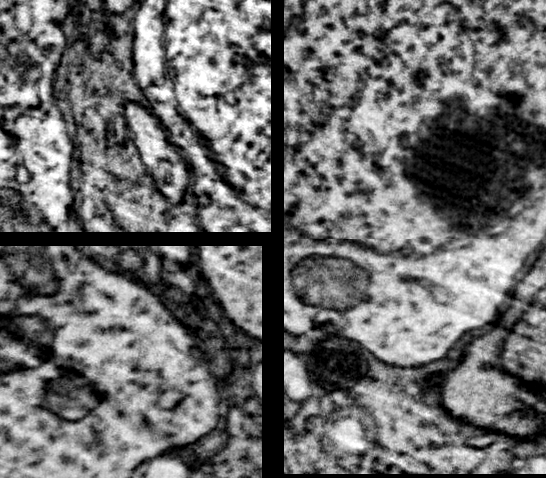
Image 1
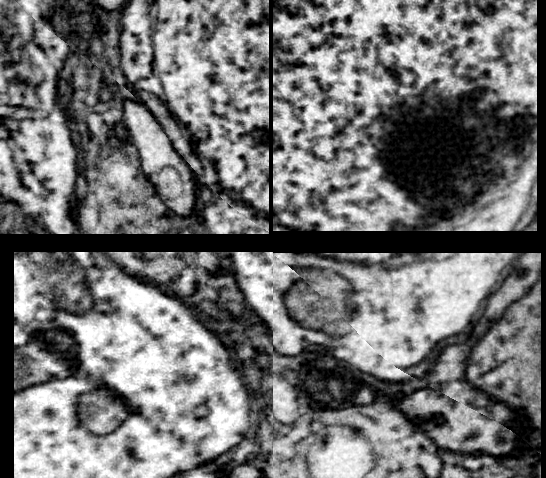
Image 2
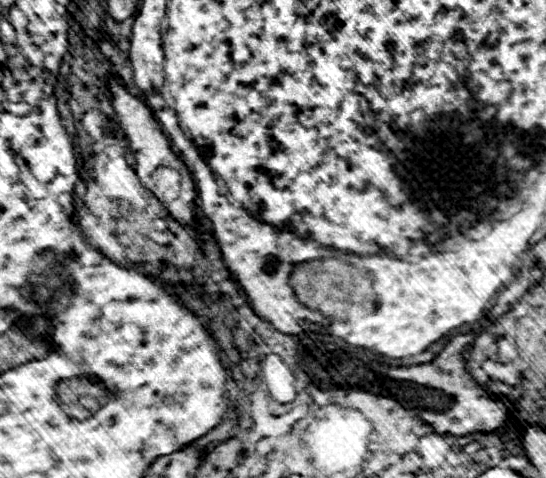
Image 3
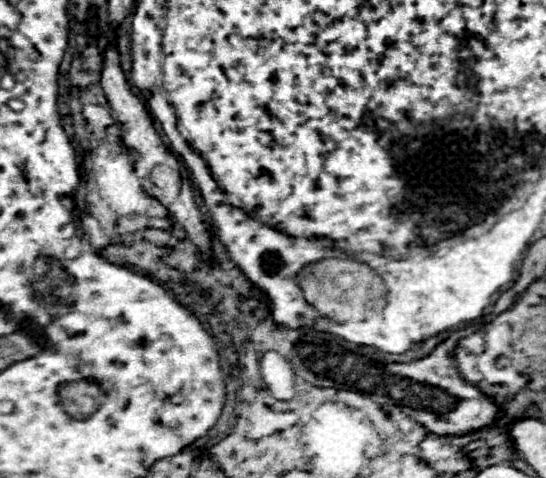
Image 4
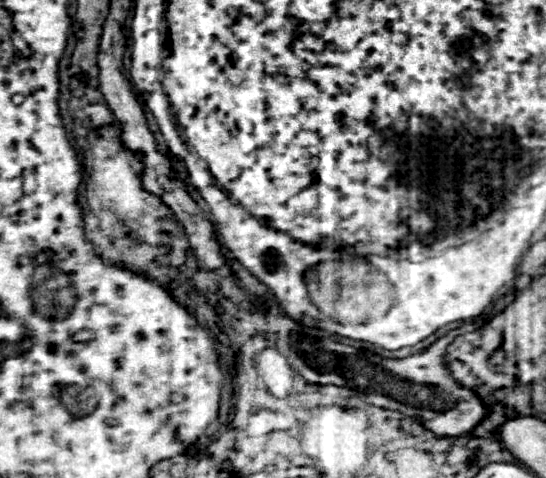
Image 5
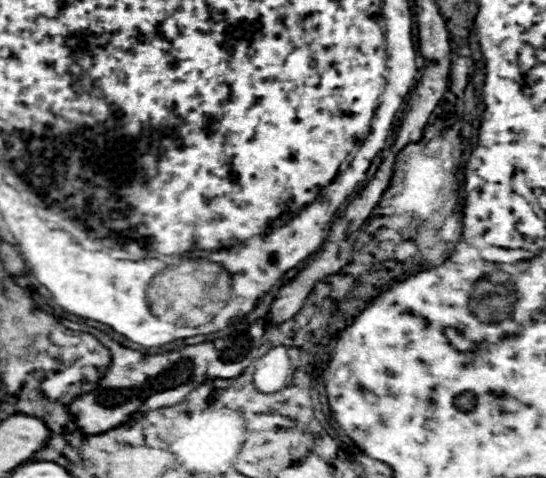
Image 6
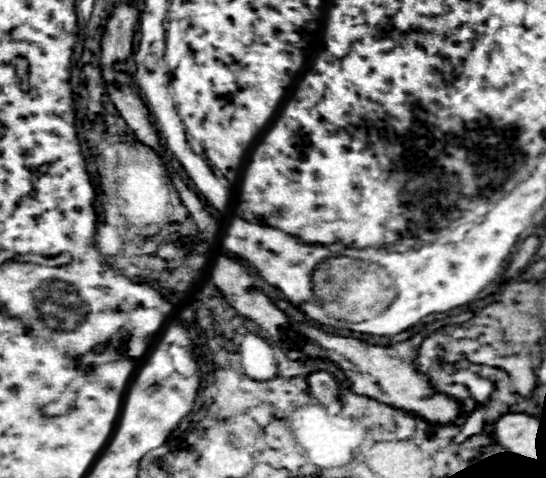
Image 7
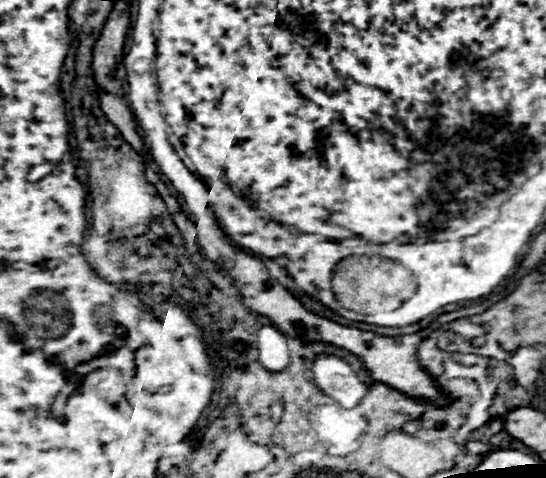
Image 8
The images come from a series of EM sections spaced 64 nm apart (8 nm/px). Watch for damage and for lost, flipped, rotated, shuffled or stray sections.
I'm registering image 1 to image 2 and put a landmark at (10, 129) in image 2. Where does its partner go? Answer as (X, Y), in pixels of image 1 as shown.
(6, 121)

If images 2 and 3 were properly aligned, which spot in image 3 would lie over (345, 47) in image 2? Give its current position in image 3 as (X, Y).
(361, 60)

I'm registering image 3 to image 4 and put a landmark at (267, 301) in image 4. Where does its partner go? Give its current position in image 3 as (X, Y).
(267, 301)

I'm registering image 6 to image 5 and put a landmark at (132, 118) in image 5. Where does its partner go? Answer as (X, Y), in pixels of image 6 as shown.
(413, 118)

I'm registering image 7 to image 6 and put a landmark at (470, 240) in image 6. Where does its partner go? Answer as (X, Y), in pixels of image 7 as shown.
(85, 246)

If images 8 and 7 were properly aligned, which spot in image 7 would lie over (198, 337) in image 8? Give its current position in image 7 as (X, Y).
(178, 338)

